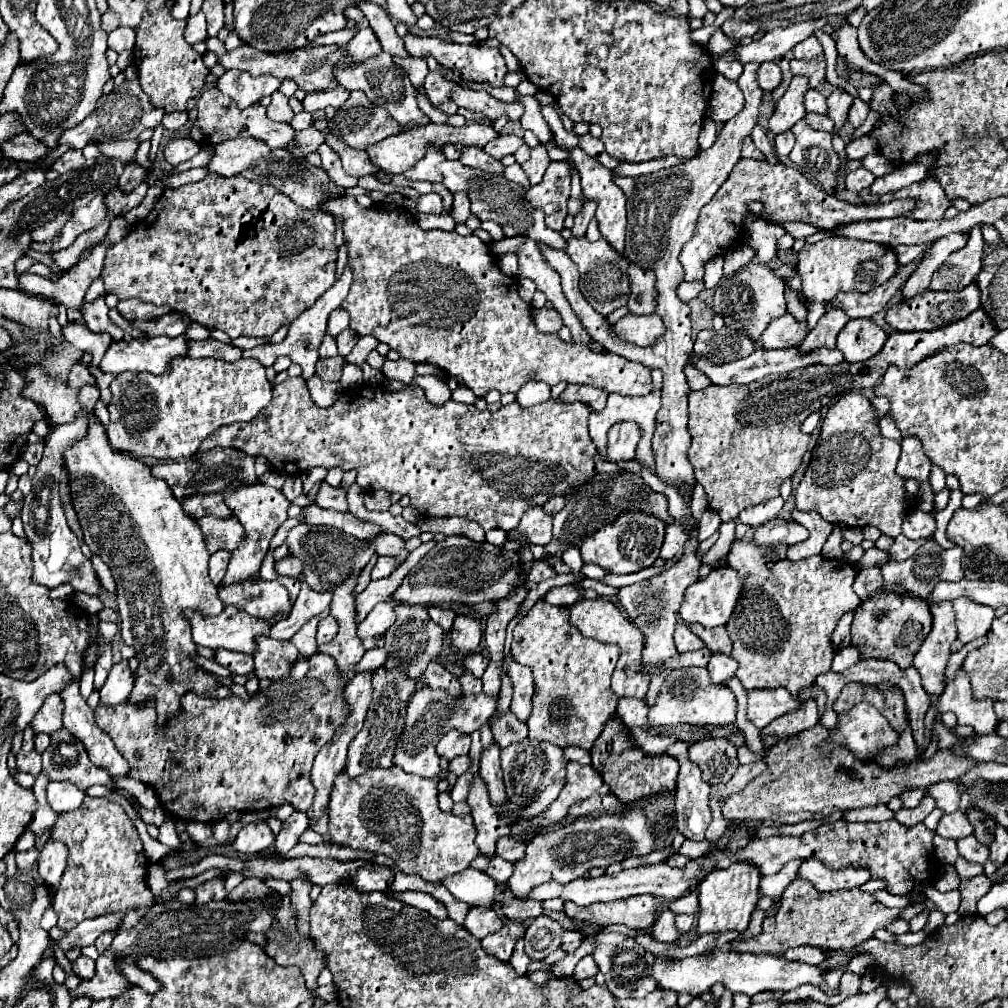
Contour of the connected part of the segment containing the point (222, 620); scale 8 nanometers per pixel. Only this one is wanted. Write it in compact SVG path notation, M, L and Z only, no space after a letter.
M226 605L224 611L216 617L206 617L200 611L190 611L190 609L182 611L182 617L190 623L192 641L196 645L204 645L204 647L210 647L210 649L222 647L222 649L228 649L228 651L240 651L240 653L248 653L248 655L252 655L254 649L256 649L254 637L256 635L268 635L268 629L270 629L270 625L264 619L250 617L246 611L242 611L236 605Z

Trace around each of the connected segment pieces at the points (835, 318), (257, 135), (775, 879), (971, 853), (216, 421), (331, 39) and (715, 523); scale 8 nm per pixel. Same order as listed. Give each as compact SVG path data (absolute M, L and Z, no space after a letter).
M828 309L816 327L808 333L806 341L800 345L800 349L818 349L818 347L836 347L836 337L842 331L842 327L848 323L846 313L842 309Z
M216 87L206 89L198 97L196 111L198 111L198 117L194 121L190 137L198 145L210 145L210 143L218 143L218 141L228 141L230 137L254 137L254 139L260 139L260 141L268 143L272 149L280 149L284 145L288 145L290 141L294 141L294 129L288 123L270 121L266 117L266 109L262 105L250 105L246 109L238 109L238 105L234 101L230 101L230 97L220 93Z
M800 859L788 861L776 875L768 875L760 879L760 891L768 897L774 897L776 901L782 897L782 893L786 891L786 887L798 877L798 869L800 869Z
M968 835L968 837L964 837L964 839L958 839L956 843L958 843L958 853L960 853L964 859L968 859L968 861L972 861L972 863L980 863L980 865L986 861L986 857L988 857L988 847L982 845L974 835Z
M174 357L170 369L162 375L154 373L120 373L110 383L112 399L108 403L110 425L108 439L114 449L130 453L132 457L156 457L156 459L190 459L198 445L222 425L238 421L252 421L272 399L272 385L266 377L266 367L254 359L238 359L234 363L214 357L192 359Z
M347 27L340 31L335 31L333 33L327 33L315 38L312 42L310 42L307 46L316 47L320 45L331 45L331 44L339 44L343 45L349 42L358 32L358 28L350 30Z
M711 509L707 510L706 519L701 520L701 524L699 524L698 539L700 541L706 540L716 530L719 529L719 526L720 526L719 515Z

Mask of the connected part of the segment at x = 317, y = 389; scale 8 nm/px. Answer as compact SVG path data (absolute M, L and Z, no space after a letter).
M318 375L308 379L306 383L308 383L310 395L312 395L312 399L318 407L332 407L338 401L338 397L342 395L342 385L340 383L326 383Z

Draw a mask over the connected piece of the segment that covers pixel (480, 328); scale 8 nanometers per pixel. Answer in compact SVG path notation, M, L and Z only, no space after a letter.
M326 195L320 201L320 209L334 215L334 217L342 217L342 231L344 231L344 241L348 247L348 265L352 269L352 287L350 293L346 297L346 301L342 301L340 307L344 307L350 313L350 329L356 335L374 335L380 343L386 343L390 349L398 351L400 357L416 361L416 363L432 363L438 365L440 369L444 369L446 373L450 373L452 377L462 377L466 387L470 387L474 391L474 395L482 397L486 395L490 389L496 389L500 393L516 393L524 383L528 381L544 381L550 387L554 387L560 381L566 383L580 383L580 385L602 385L602 389L606 389L608 393L618 393L618 395L648 395L652 391L652 379L650 379L650 369L632 361L626 361L620 355L614 353L594 353L590 351L586 345L580 343L564 343L556 333L540 333L534 325L532 319L532 305L522 301L518 295L518 287L516 287L516 279L510 275L504 275L496 263L496 259L492 257L492 253L488 251L488 245L482 243L478 237L468 235L468 237L460 237L456 231L442 231L442 229L432 229L426 231L422 229L414 215L400 207L386 207L386 205L372 205L372 207L362 207L356 203L354 197L350 195Z

